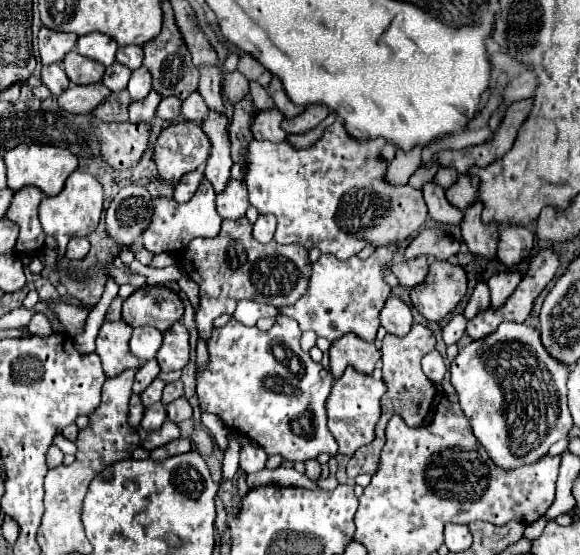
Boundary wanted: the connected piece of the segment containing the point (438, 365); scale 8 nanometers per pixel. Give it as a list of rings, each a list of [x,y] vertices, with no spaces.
[[[430,352],[422,358],[422,370],[424,374],[434,382],[434,384],[440,384],[444,374],[446,374],[446,364],[444,364],[444,358],[438,354],[438,352]]]

